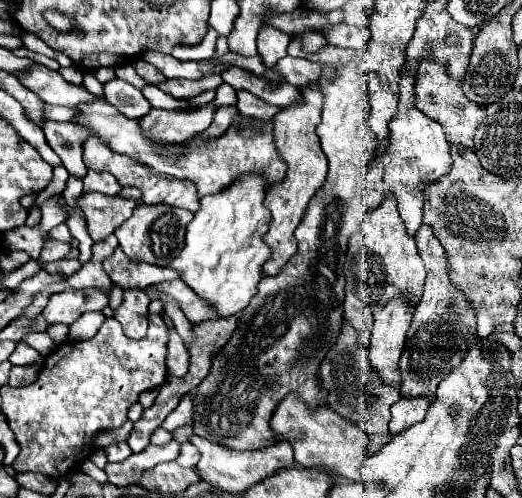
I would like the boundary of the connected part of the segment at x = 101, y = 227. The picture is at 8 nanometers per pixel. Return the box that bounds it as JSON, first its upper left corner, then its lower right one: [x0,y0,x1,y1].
[56,193,136,241]

